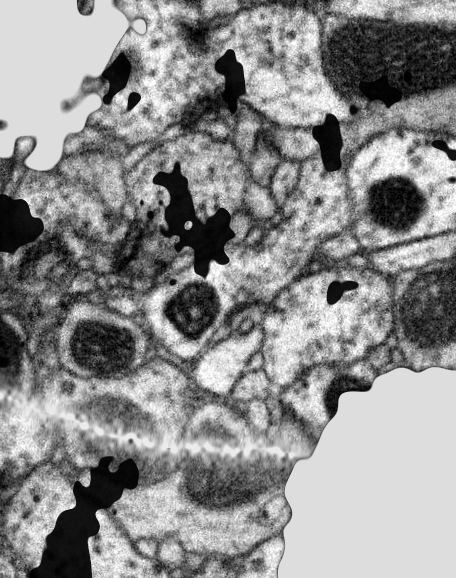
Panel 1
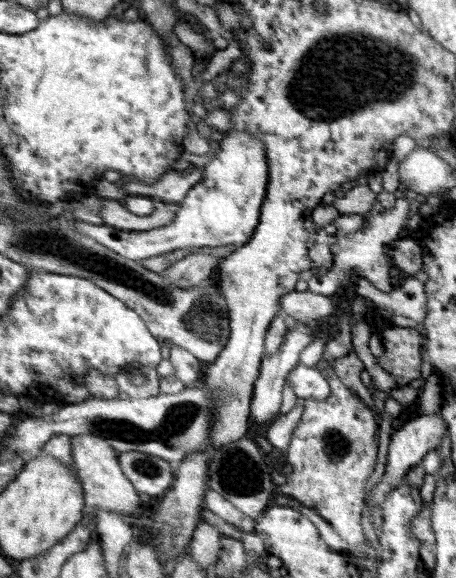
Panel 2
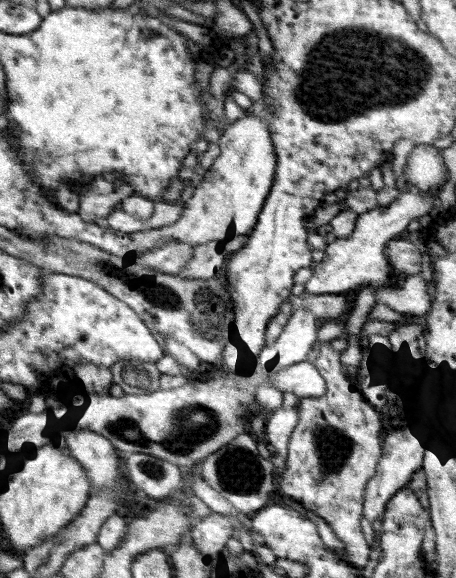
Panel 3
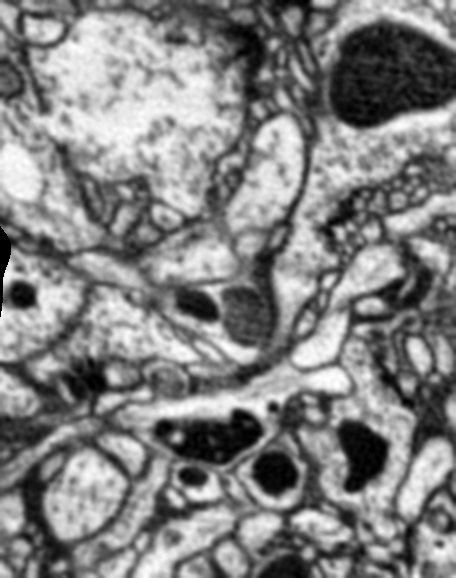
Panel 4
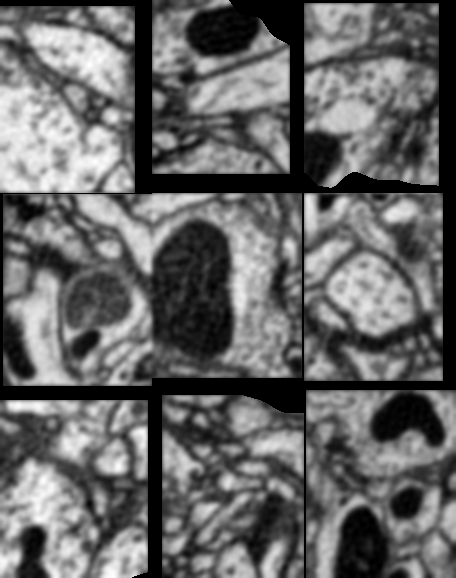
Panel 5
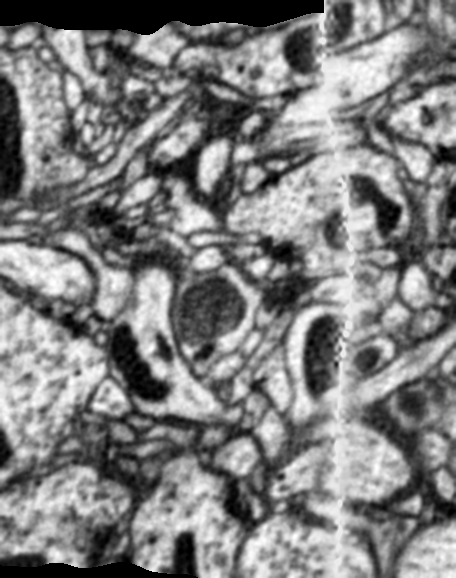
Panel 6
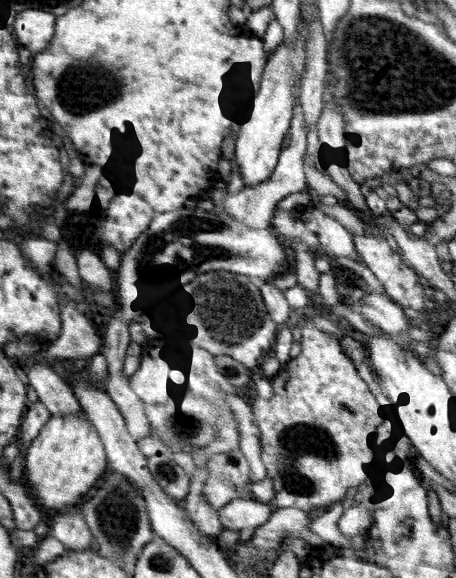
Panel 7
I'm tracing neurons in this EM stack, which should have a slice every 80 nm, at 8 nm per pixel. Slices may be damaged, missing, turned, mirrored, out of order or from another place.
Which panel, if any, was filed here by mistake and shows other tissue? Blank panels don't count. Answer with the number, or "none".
1

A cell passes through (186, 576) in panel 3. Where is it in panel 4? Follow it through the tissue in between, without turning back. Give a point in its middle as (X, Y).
(232, 560)

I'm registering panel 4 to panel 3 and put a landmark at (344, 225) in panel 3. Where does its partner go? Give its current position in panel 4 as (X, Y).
(373, 227)

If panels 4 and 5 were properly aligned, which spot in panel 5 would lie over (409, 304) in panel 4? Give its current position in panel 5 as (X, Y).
(276, 538)

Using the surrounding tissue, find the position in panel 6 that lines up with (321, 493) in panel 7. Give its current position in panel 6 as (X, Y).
(395, 202)

